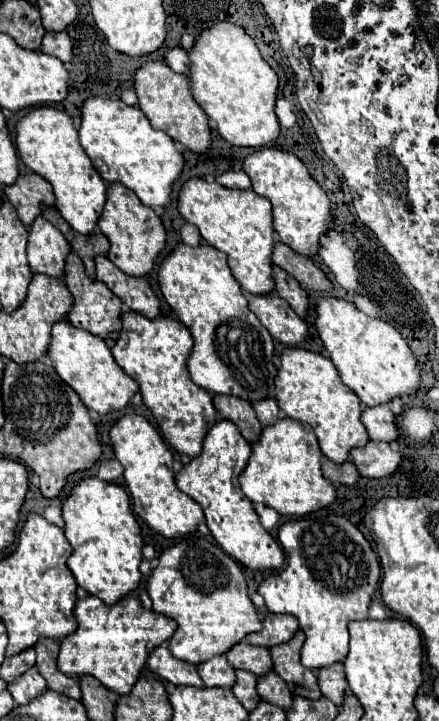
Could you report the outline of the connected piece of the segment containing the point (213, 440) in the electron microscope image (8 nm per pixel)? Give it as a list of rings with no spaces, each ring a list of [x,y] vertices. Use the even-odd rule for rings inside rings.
[[[219,421],[209,429],[203,441],[203,455],[193,459],[191,465],[187,465],[177,475],[177,487],[203,507],[207,525],[225,553],[229,553],[247,569],[275,571],[283,567],[285,555],[279,543],[261,525],[259,515],[253,509],[253,503],[241,493],[239,487],[239,475],[243,473],[249,457],[251,445],[241,437],[241,433],[237,433],[237,427],[231,421]],[[207,459],[209,463],[203,463]]]

